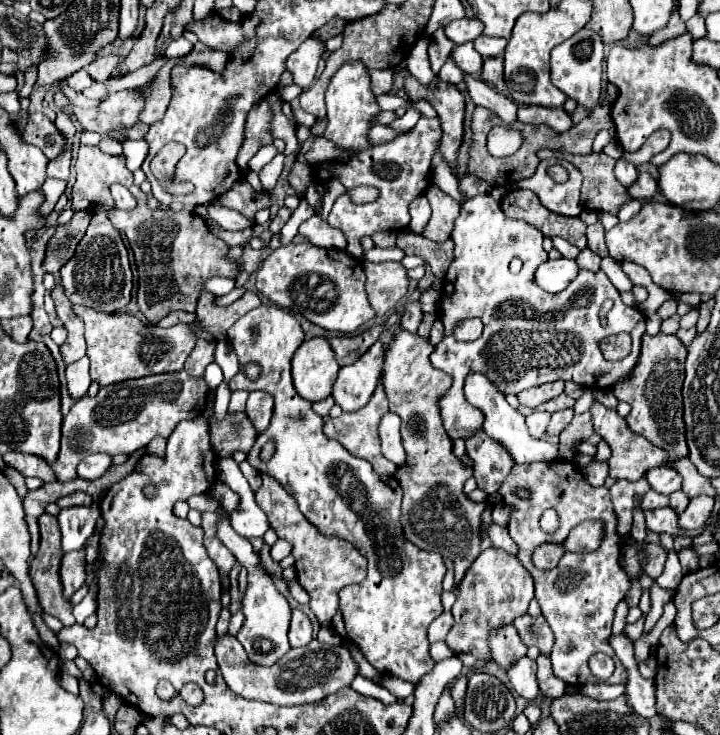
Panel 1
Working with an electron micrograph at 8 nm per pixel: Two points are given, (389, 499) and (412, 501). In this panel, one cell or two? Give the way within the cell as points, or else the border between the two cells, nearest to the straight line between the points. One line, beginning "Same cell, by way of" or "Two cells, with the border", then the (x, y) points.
Two cells, with the border (395, 476), (399, 479), (404, 494), (400, 525), (403, 527), (404, 537), (411, 541)

